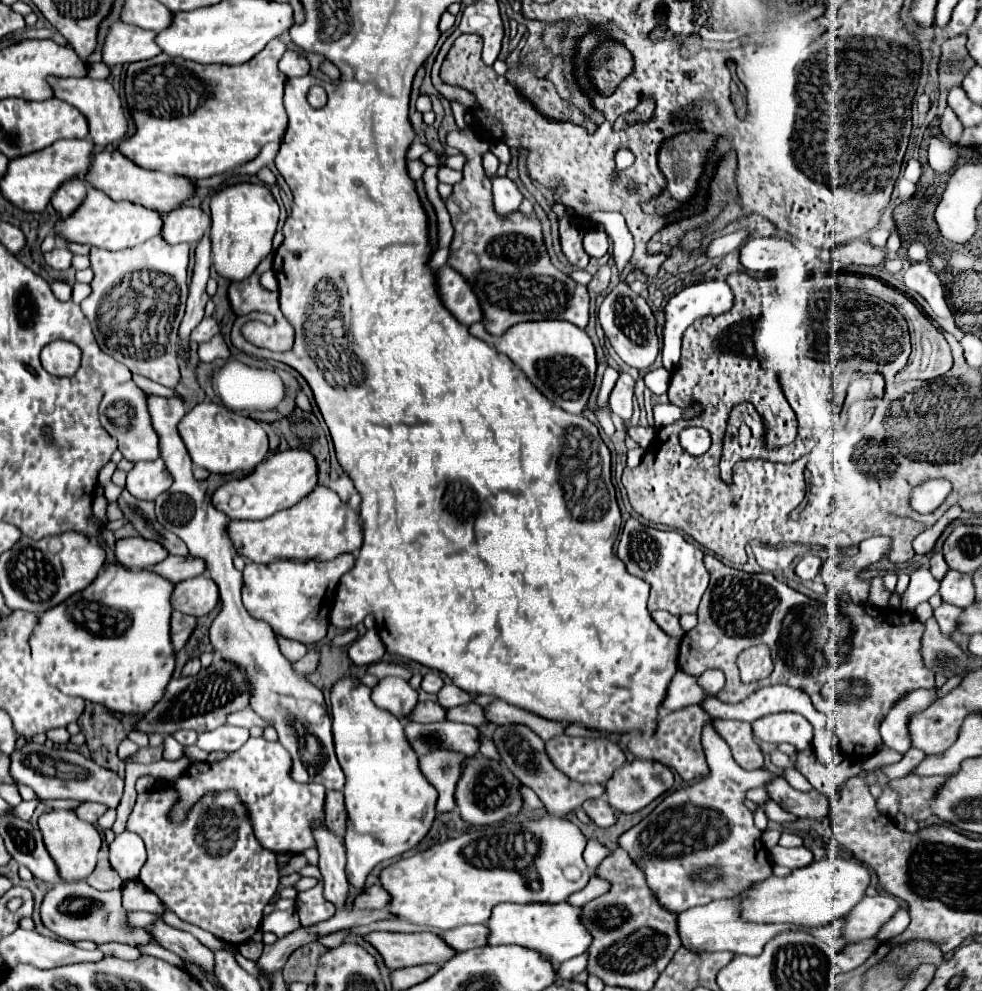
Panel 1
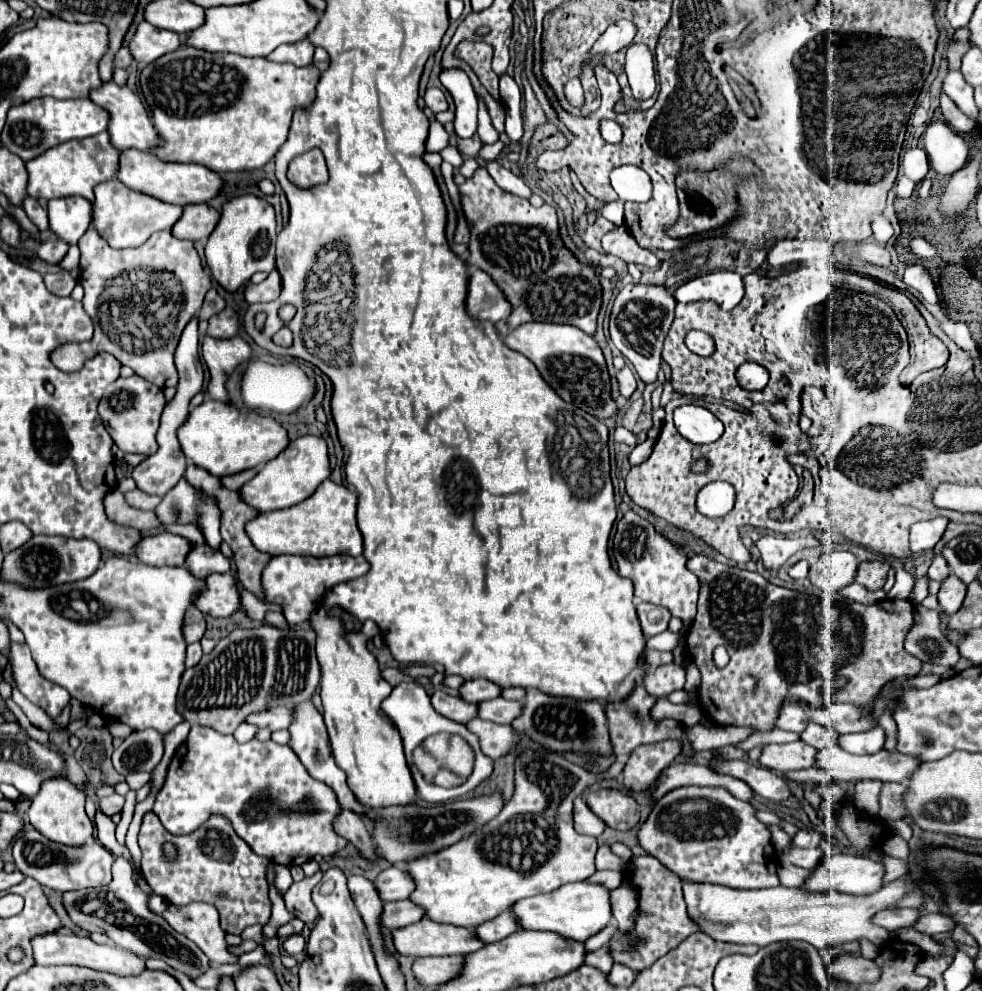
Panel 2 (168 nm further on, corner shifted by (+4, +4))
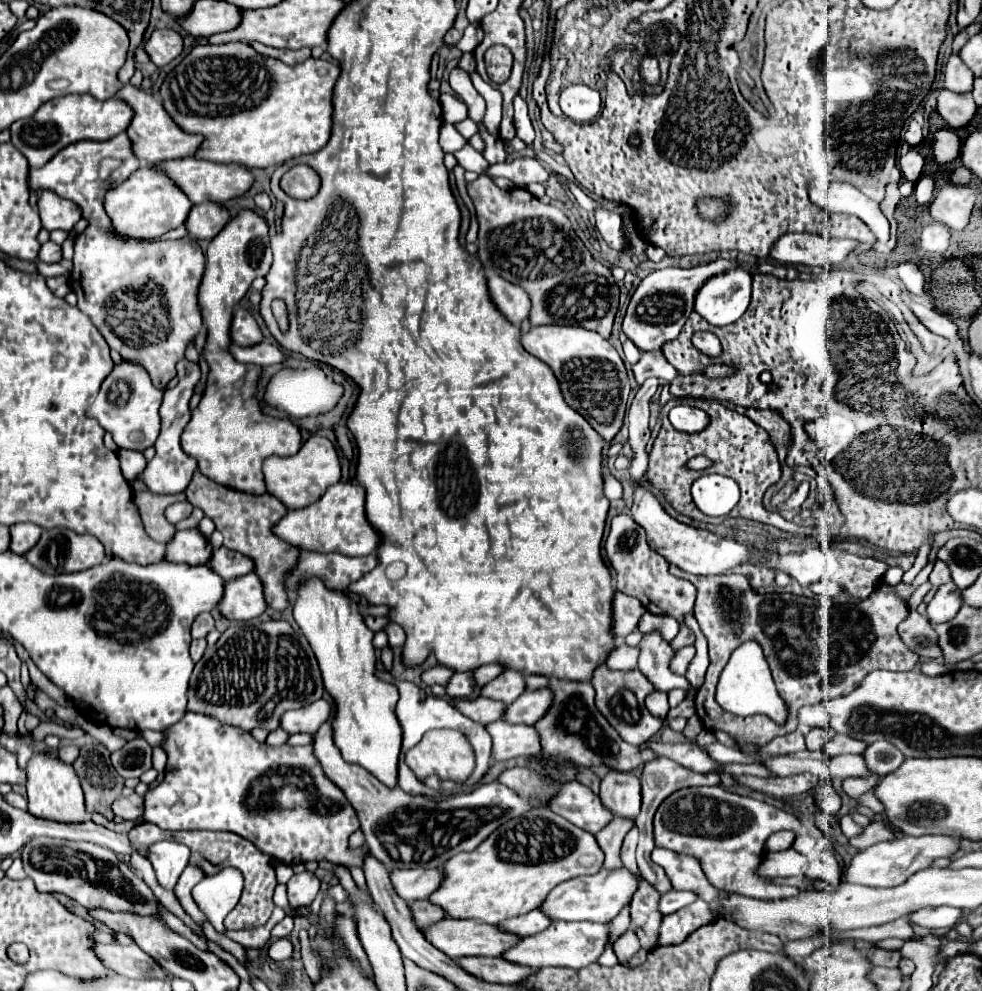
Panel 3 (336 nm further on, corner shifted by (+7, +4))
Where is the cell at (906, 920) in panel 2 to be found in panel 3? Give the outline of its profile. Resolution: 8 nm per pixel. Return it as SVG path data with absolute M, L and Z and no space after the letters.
M937 907L937 909L919 909L915 913L909 913L907 919L927 929L949 929L955 923L959 923L963 915L965 911L955 909L955 907Z

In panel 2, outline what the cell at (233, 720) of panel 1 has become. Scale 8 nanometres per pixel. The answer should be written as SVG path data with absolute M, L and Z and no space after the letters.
M278 707L278 709L268 709L250 717L250 723L258 727L268 727L270 731L278 731L278 729L288 729L292 719L294 719L292 707Z

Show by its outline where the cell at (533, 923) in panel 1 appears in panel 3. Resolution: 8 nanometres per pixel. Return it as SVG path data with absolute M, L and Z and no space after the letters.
M601 869L595 875L589 877L575 877L569 881L559 883L543 901L539 907L547 917L553 921L595 921L595 923L609 923L625 903L633 897L633 891L637 889L637 875L629 873L627 869L607 871Z

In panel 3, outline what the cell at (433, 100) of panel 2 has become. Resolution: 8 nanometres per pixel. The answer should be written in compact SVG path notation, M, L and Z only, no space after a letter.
M441 93L439 95L439 105L443 105L443 119L447 123L457 123L457 121L467 119L467 107L457 97L453 97L449 93Z

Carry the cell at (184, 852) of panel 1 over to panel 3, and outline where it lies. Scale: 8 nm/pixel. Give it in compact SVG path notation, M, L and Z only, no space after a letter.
M147 821L133 827L133 831L129 831L129 837L141 857L147 857L147 847L157 841L177 841L191 849L189 865L203 869L205 875L217 873L219 869L225 869L225 867L239 869L243 873L245 887L243 887L239 903L225 917L225 927L227 929L249 929L249 927L265 925L269 921L273 907L275 907L275 903L273 903L273 889L277 885L275 869L273 869L271 857L257 851L251 841L247 841L235 833L227 833L227 831L163 831L157 825L151 825Z

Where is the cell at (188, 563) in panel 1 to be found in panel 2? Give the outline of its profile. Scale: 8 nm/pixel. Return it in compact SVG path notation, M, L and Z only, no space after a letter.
M210 545L192 547L190 557L186 559L186 567L196 575L206 579L212 573L228 573L232 567L232 559L222 555L218 549L212 549Z

